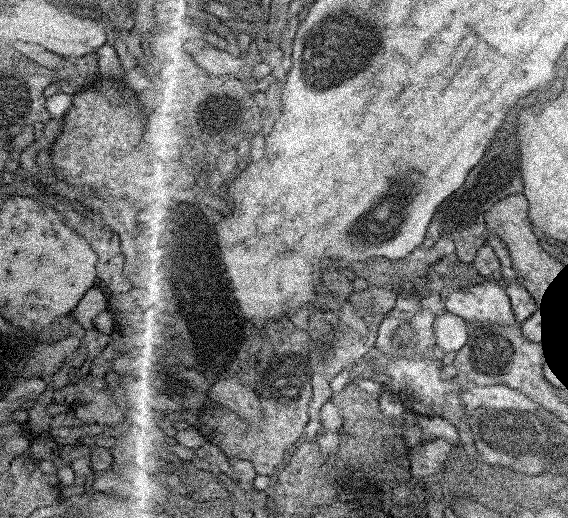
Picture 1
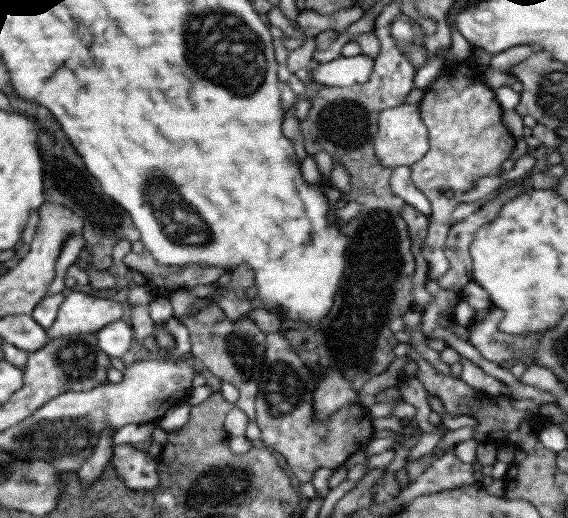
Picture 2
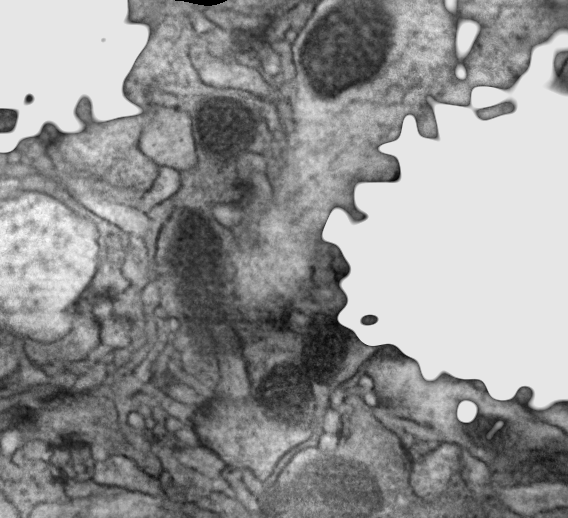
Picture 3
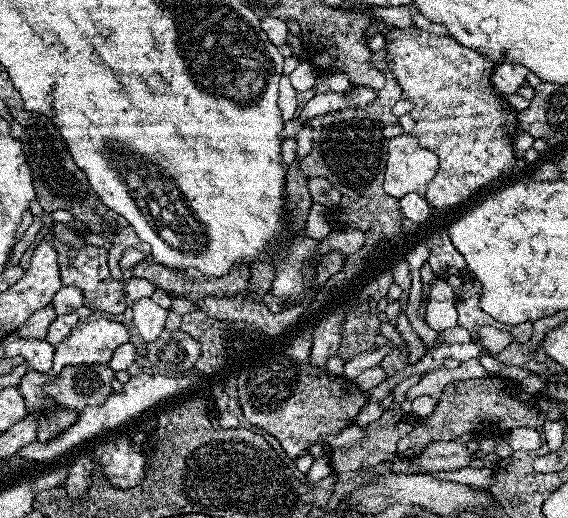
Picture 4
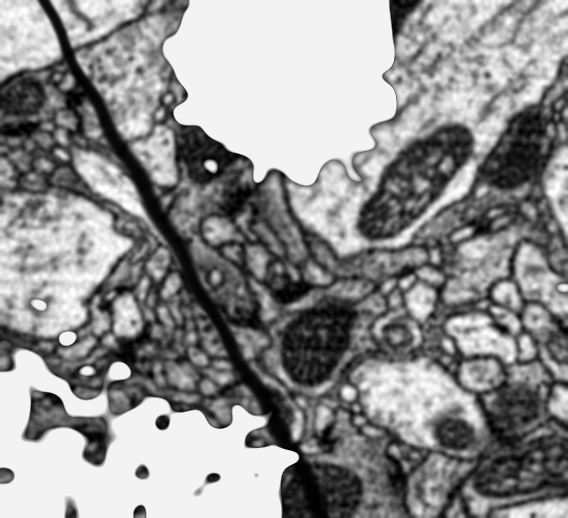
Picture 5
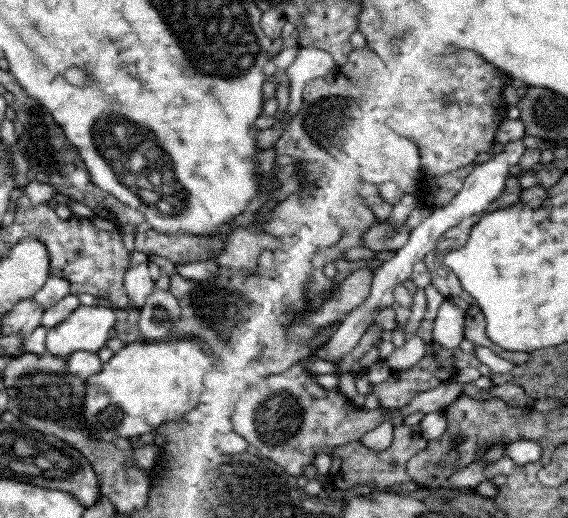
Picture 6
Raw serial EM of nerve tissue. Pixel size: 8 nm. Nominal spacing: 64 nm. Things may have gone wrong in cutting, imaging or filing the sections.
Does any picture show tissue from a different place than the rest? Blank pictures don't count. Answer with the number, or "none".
none

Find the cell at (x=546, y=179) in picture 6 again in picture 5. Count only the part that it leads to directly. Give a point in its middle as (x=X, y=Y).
(x=23, y=160)

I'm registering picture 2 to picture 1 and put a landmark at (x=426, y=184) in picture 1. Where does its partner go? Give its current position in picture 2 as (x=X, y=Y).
(x=141, y=191)

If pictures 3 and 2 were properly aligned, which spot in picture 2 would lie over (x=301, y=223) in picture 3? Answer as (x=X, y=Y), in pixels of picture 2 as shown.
(x=266, y=223)

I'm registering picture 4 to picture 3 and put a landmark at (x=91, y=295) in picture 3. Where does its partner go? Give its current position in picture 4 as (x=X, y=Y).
(x=464, y=274)

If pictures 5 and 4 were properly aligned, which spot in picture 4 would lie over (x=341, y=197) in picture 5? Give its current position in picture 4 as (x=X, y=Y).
(x=220, y=206)

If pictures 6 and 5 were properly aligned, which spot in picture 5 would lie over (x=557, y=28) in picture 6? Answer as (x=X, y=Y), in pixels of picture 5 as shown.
(x=18, y=15)

